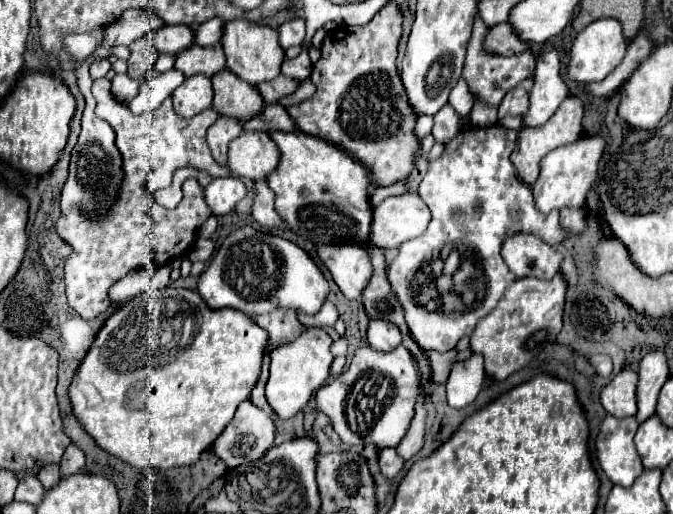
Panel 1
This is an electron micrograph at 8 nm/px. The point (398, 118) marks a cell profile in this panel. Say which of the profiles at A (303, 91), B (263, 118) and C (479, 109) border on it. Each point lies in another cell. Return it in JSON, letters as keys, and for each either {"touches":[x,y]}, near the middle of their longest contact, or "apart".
{"A":{"touches":[306,98]},"B":{"touches":[291,117]},"C":"apart"}

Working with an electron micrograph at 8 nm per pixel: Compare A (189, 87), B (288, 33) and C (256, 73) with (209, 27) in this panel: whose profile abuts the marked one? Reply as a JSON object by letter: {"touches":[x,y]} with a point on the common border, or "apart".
{"A":"apart","B":"apart","C":{"touches":[221,31]}}

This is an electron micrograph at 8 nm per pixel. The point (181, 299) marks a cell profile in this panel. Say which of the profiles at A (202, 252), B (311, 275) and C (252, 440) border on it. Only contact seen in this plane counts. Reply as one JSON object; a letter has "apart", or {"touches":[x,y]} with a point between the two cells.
{"A":"apart","B":{"touches":[221,307]},"C":{"touches":[229,421]}}

